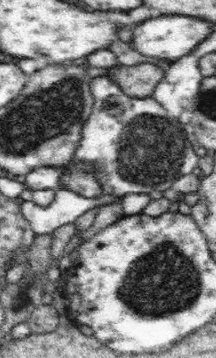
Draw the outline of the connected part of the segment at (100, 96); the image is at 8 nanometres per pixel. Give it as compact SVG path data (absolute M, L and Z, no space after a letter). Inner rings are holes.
M108 75L97 76L93 79L92 92L95 100L93 112L81 131L80 147L72 161L93 165L103 194L112 194L114 197L121 198L128 193L164 192L174 185L176 179L192 174L192 170L198 167L199 156L194 152L192 142L186 136L184 124L173 118L154 98L128 96Z

